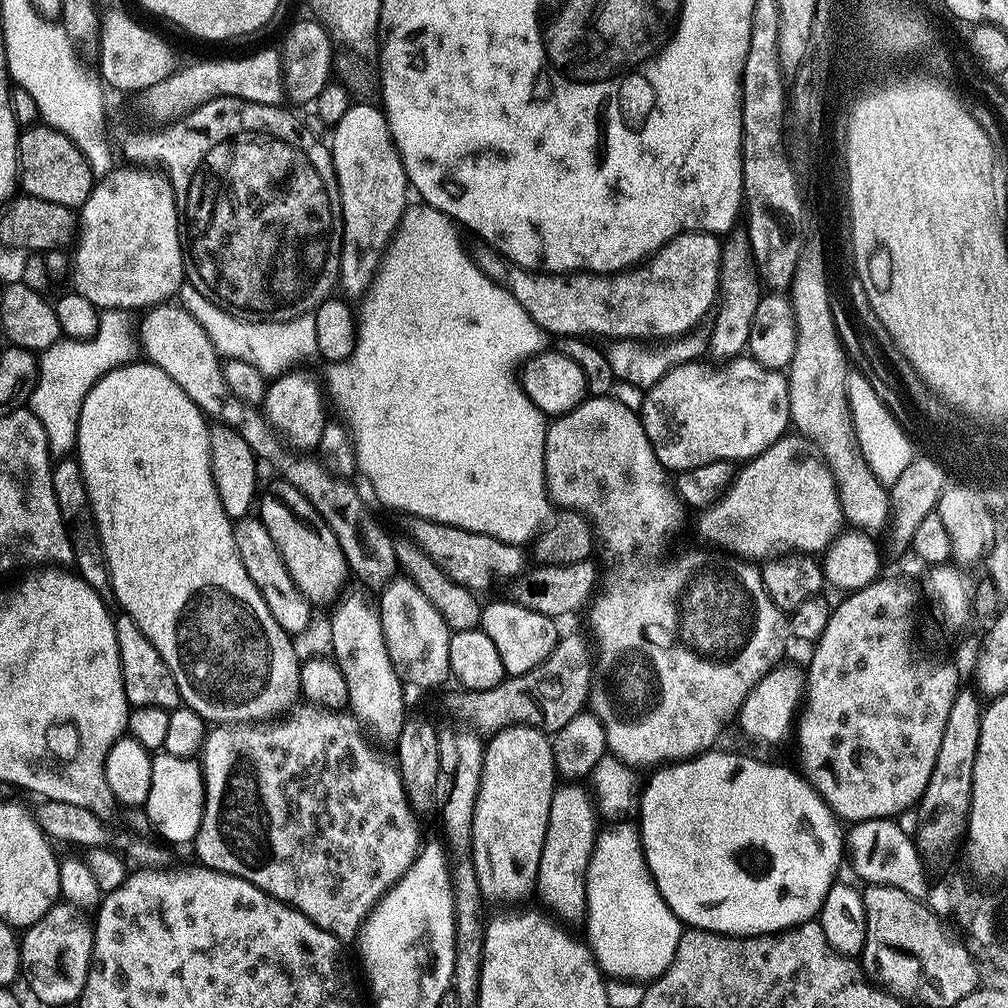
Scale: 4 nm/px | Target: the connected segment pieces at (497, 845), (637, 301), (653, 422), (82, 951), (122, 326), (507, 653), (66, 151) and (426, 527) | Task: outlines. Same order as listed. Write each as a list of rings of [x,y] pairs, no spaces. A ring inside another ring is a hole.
[[[519,724],[513,728],[504,728],[487,741],[482,782],[474,806],[472,861],[478,874],[480,893],[489,901],[505,900],[508,904],[516,904],[528,895],[533,895],[538,878],[538,866],[542,862],[546,830],[550,822],[550,802],[557,787],[558,777],[554,766],[552,742],[540,729]]]
[[[689,230],[672,237],[639,266],[611,275],[603,272],[541,272],[510,266],[509,261],[487,244],[477,243],[470,255],[491,280],[503,284],[508,293],[553,337],[585,337],[594,332],[611,338],[679,338],[697,327],[700,318],[718,300],[722,240],[711,232]]]
[[[741,354],[735,358],[725,359],[723,362],[712,362],[716,364],[704,364],[705,362],[689,362],[679,364],[671,368],[665,376],[643,393],[644,401],[638,404],[638,415],[642,426],[646,430],[646,438],[650,438],[650,446],[658,458],[662,467],[673,473],[693,472],[698,466],[706,466],[706,462],[718,462],[719,460],[730,460],[733,462],[747,462],[754,456],[760,456],[774,441],[785,435],[790,428],[790,417],[788,415],[788,378],[783,371],[774,368],[763,368],[757,360]]]
[[[58,902],[19,937],[20,972],[28,988],[44,1004],[72,1004],[84,993],[92,965],[93,925],[81,909]]]
[[[107,308],[100,314],[99,330],[91,340],[61,337],[44,349],[38,358],[37,386],[29,396],[28,408],[46,430],[49,455],[60,460],[75,451],[77,426],[86,394],[105,374],[133,363],[140,352],[133,313],[127,309]],[[136,334],[136,336],[135,336]]]
[[[496,600],[493,604],[485,603],[480,609],[479,629],[485,632],[490,642],[494,642],[494,646],[497,647],[505,673],[508,676],[517,676],[534,670],[534,666],[550,658],[558,639],[557,621],[553,617],[538,614],[526,606],[508,600]]]
[[[37,123],[37,128],[21,131],[20,133],[20,175],[18,184],[27,195],[34,198],[42,198],[46,202],[54,202],[58,206],[76,210],[84,205],[86,198],[90,198],[94,177],[88,159],[82,154],[82,150],[70,137],[62,134],[56,128],[50,128],[47,124]]]
[[[413,516],[407,522],[408,532],[412,535],[409,536],[411,543],[419,546],[451,580],[474,593],[484,594],[495,580],[508,578],[518,573],[520,567],[521,570],[525,567],[524,556],[520,553],[523,551],[517,545],[490,538],[490,534],[462,530],[458,526],[434,522],[421,516]]]

